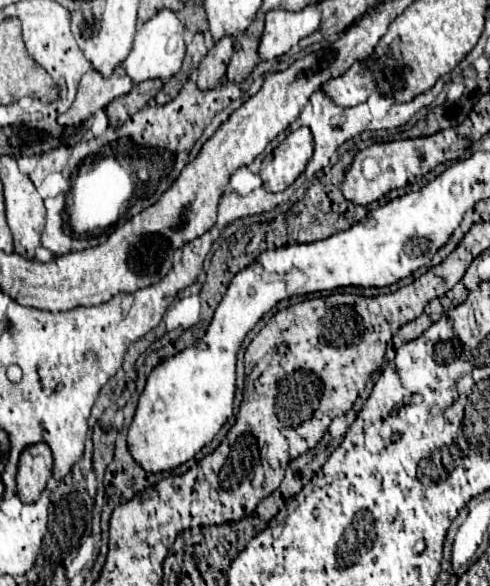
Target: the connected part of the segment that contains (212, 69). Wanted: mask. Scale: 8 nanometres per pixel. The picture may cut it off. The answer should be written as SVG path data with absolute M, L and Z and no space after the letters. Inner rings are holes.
M226 36L200 62L196 86L200 86L200 90L214 90L216 86L220 86L220 82L226 76L226 66L230 58L232 58L232 38Z

